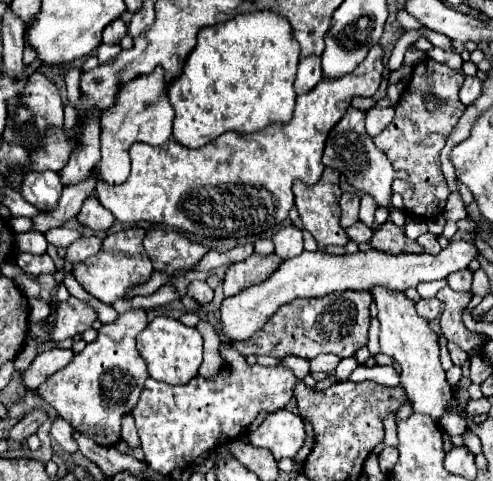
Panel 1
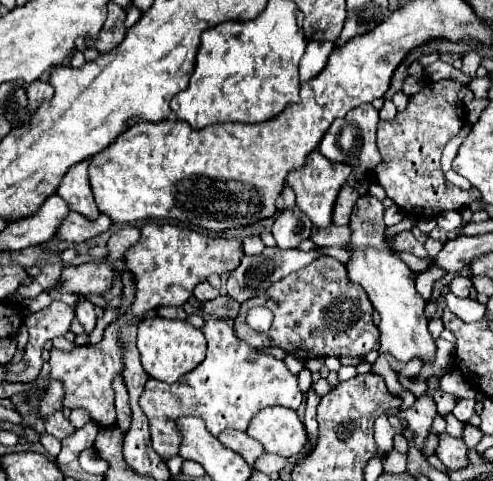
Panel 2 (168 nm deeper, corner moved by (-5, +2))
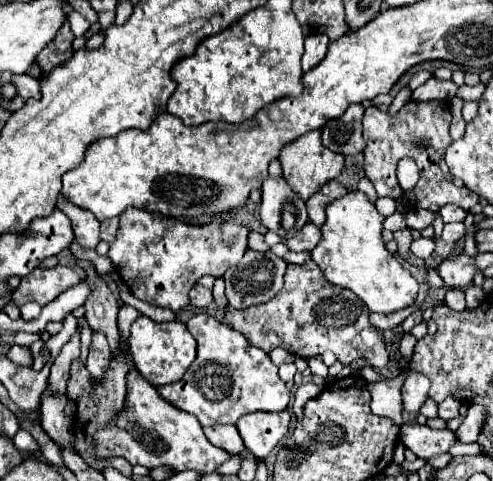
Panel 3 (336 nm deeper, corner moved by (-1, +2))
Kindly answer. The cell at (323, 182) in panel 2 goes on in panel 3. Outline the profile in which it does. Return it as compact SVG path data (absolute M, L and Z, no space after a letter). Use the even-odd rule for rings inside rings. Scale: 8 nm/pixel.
M311 130L307 134L299 136L295 142L289 142L287 146L283 146L279 160L283 166L285 180L289 182L289 186L293 186L293 190L297 190L297 194L303 200L307 200L309 194L315 194L319 190L319 186L323 186L327 180L339 176L343 170L343 156L337 152L331 152L329 148L325 148L321 144L321 130Z

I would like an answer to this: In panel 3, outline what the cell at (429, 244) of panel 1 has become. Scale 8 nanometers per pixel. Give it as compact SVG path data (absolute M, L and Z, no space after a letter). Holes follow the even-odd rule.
M417 238L411 244L411 254L427 260L431 256L431 252L435 250L435 240L433 238Z

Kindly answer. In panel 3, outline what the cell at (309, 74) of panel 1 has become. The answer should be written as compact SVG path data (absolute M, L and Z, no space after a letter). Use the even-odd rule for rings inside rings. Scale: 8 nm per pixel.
M311 34L305 38L305 54L303 54L303 72L315 68L327 54L329 38L327 34Z

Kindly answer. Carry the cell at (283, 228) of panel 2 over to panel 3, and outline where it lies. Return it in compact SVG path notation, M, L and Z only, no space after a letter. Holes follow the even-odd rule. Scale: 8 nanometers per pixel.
M267 176L261 186L261 222L269 230L279 232L283 238L291 238L293 232L283 228L283 212L291 212L295 216L293 230L301 230L301 226L307 224L307 210L297 196L297 192L291 190L291 186L285 182L285 178L271 178Z

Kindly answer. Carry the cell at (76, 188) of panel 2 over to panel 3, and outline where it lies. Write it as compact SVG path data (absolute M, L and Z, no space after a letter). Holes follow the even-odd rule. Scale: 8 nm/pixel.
M59 196L59 200L57 200L57 208L69 216L71 226L73 226L73 236L79 246L95 248L101 242L99 222L97 222L97 218L93 218L93 214L89 214L89 210L69 206L69 202L65 202L63 196Z

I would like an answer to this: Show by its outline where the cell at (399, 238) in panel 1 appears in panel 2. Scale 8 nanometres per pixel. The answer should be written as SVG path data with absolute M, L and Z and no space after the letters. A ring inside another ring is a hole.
M399 232L393 238L387 238L387 244L393 250L401 250L401 252L411 252L417 258L427 258L427 250L421 242L415 240L415 236L411 232Z

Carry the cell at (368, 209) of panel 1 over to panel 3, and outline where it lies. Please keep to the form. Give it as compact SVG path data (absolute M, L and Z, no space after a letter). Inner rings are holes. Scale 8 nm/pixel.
M347 192L325 208L327 220L321 226L321 240L311 250L311 260L323 270L325 278L357 294L371 312L391 314L415 302L419 284L409 270L385 248L381 238L383 216L363 192Z

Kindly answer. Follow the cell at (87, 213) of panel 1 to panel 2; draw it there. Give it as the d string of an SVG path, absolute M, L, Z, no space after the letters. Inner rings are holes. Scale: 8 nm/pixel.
M71 212L69 218L65 218L65 222L59 226L57 238L67 242L83 242L107 232L111 226L113 220L107 214L99 214L97 220L89 220L89 218L81 218L81 214L77 212Z

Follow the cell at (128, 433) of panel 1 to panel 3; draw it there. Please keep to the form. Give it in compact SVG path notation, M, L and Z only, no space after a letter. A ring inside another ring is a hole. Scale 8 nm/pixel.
M93 332L91 346L89 346L89 358L87 358L87 370L91 376L101 378L101 374L105 372L105 366L109 364L109 358L111 358L109 352L111 352L111 348L109 348L105 334Z

